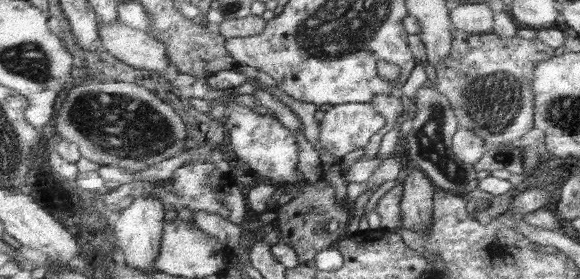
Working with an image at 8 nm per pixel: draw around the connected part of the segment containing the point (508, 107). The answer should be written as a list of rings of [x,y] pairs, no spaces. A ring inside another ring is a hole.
[[[455,28],[450,55],[436,67],[436,89],[451,100],[456,109],[460,127],[467,128],[485,140],[489,150],[500,145],[514,145],[514,141],[527,135],[536,127],[536,107],[533,103],[533,78],[535,69],[543,61],[555,57],[555,49],[541,39],[525,39],[519,35],[504,38],[491,31],[488,34],[472,34]]]

